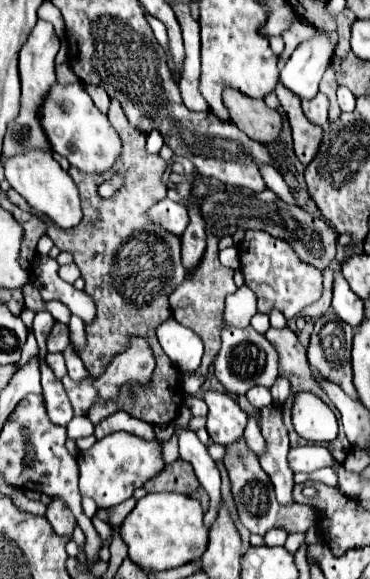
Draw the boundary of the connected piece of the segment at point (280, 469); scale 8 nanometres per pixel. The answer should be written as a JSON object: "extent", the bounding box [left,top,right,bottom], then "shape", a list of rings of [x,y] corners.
{"extent":[259,404,295,504],"shape":[[[275,404],[261,408],[259,426],[267,442],[265,452],[259,456],[259,464],[269,474],[277,492],[277,500],[281,504],[291,504],[293,502],[291,490],[295,482],[293,482],[293,470],[287,464],[289,438],[287,438],[287,428],[283,424],[281,408]]]}

